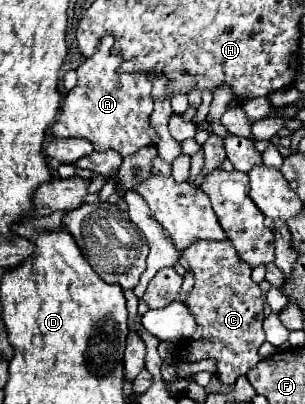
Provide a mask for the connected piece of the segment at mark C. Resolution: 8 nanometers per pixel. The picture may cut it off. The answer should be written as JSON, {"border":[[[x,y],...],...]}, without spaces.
{"border":[[[200,241],[182,251],[194,273],[194,287],[184,305],[196,319],[196,331],[174,353],[186,361],[216,361],[216,377],[224,385],[232,385],[240,375],[260,361],[258,347],[264,343],[264,295],[250,279],[252,269],[238,259],[230,241]]]}

